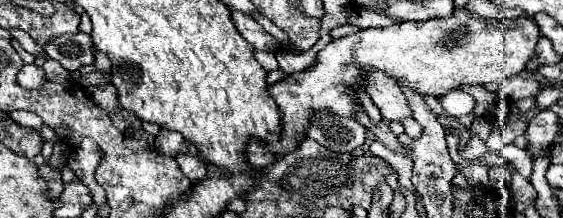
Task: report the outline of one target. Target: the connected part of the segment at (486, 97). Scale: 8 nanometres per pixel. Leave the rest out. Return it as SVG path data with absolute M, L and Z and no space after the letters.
M464 86L464 92L474 96L474 100L476 100L476 106L474 106L476 116L488 116L490 112L494 112L494 100L498 100L496 94L488 92L482 86Z

